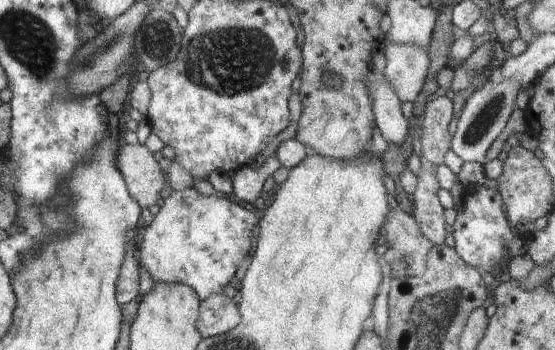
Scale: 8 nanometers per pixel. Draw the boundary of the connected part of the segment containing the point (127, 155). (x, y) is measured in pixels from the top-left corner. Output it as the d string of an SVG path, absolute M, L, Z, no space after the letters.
M124 145L118 155L118 167L127 181L128 191L141 208L155 210L165 178L151 151L145 145Z

